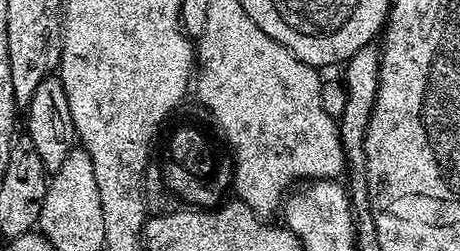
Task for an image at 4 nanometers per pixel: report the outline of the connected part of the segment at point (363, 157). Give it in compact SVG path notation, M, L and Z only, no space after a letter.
M376 44L364 45L355 55L344 62L345 77L343 84L347 93L347 107L343 107L343 115L339 118L341 141L345 144L345 163L348 172L354 173L353 189L351 185L351 201L354 206L360 207L369 201L369 190L365 168L367 167L367 155L365 154L365 136L367 127L371 123L371 111L375 107L375 99L379 91L379 71L381 70L381 50Z

